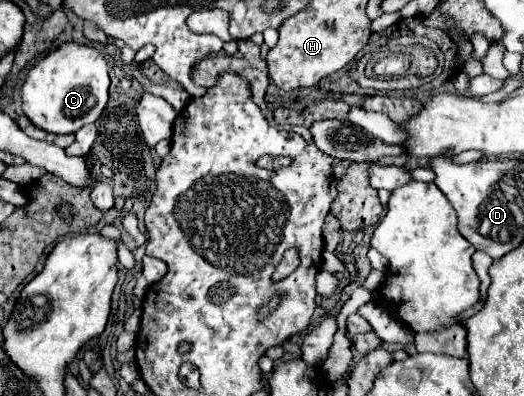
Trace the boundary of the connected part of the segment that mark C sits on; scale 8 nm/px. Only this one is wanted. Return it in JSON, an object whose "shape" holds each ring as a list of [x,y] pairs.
{"shape":[[[65,42],[57,50],[49,52],[43,60],[39,60],[27,72],[27,78],[21,86],[21,94],[23,94],[23,112],[37,128],[51,132],[51,134],[75,134],[85,124],[95,122],[107,104],[107,98],[109,98],[107,60],[103,58],[103,54],[97,48],[83,46],[77,42]]]}

